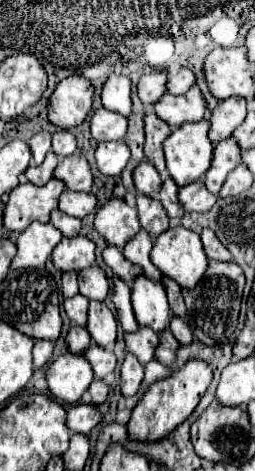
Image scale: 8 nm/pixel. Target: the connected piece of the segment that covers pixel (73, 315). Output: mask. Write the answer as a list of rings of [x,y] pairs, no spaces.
[[[74,295],[64,301],[64,313],[68,319],[80,327],[86,327],[86,315],[88,315],[88,301],[82,295]]]

